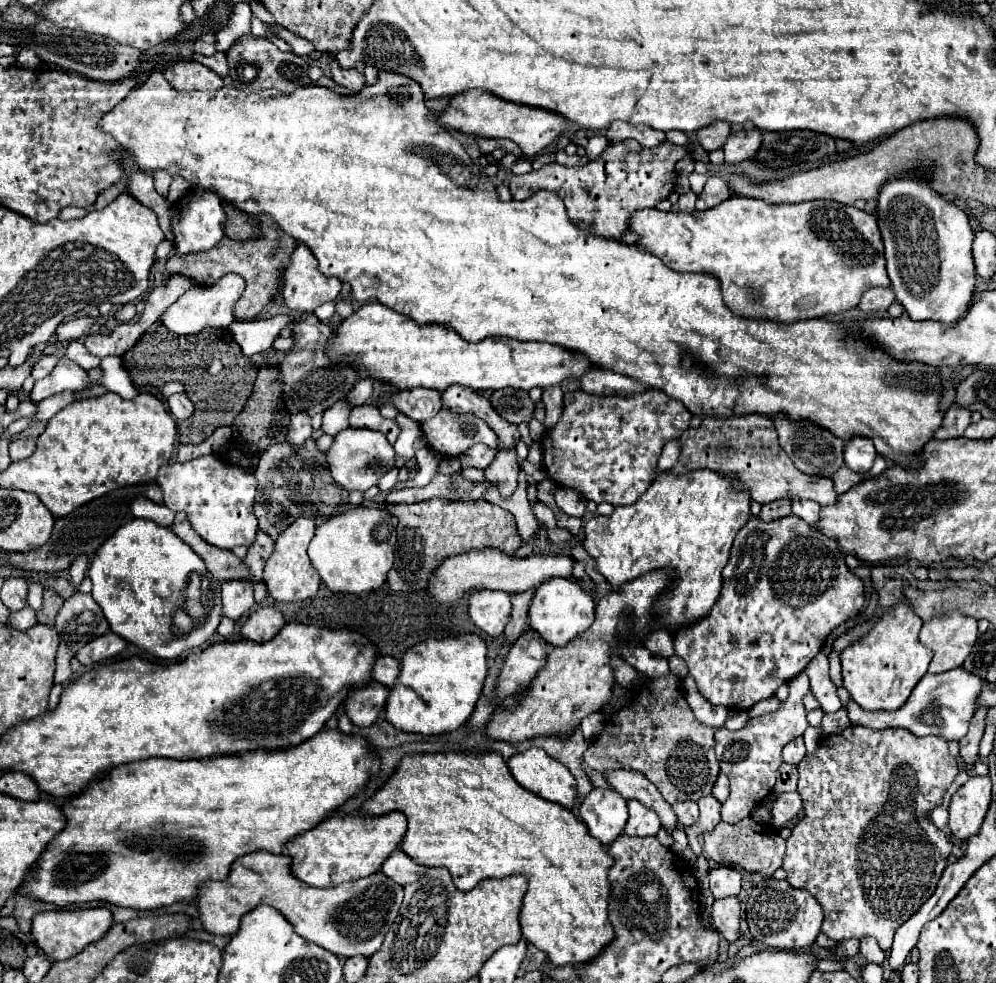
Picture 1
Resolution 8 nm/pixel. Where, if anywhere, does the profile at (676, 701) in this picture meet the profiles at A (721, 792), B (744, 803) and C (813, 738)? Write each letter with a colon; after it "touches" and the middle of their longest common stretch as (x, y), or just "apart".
A: touches (714, 783)
B: touches (714, 752)
C: apart

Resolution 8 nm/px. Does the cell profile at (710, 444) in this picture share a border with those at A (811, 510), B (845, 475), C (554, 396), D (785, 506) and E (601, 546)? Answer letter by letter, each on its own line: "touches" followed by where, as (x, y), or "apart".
A: touches (808, 499)
B: touches (834, 486)
C: apart
D: touches (776, 499)
E: touches (702, 467)

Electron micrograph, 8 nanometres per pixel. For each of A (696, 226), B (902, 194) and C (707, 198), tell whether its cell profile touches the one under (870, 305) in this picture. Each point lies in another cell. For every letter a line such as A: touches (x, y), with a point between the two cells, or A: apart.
A: touches (868, 289)
B: touches (893, 292)
C: apart

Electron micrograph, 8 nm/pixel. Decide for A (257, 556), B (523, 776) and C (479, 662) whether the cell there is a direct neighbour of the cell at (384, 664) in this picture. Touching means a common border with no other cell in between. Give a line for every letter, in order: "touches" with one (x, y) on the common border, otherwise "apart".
A: apart
B: apart
C: touches (398, 675)

